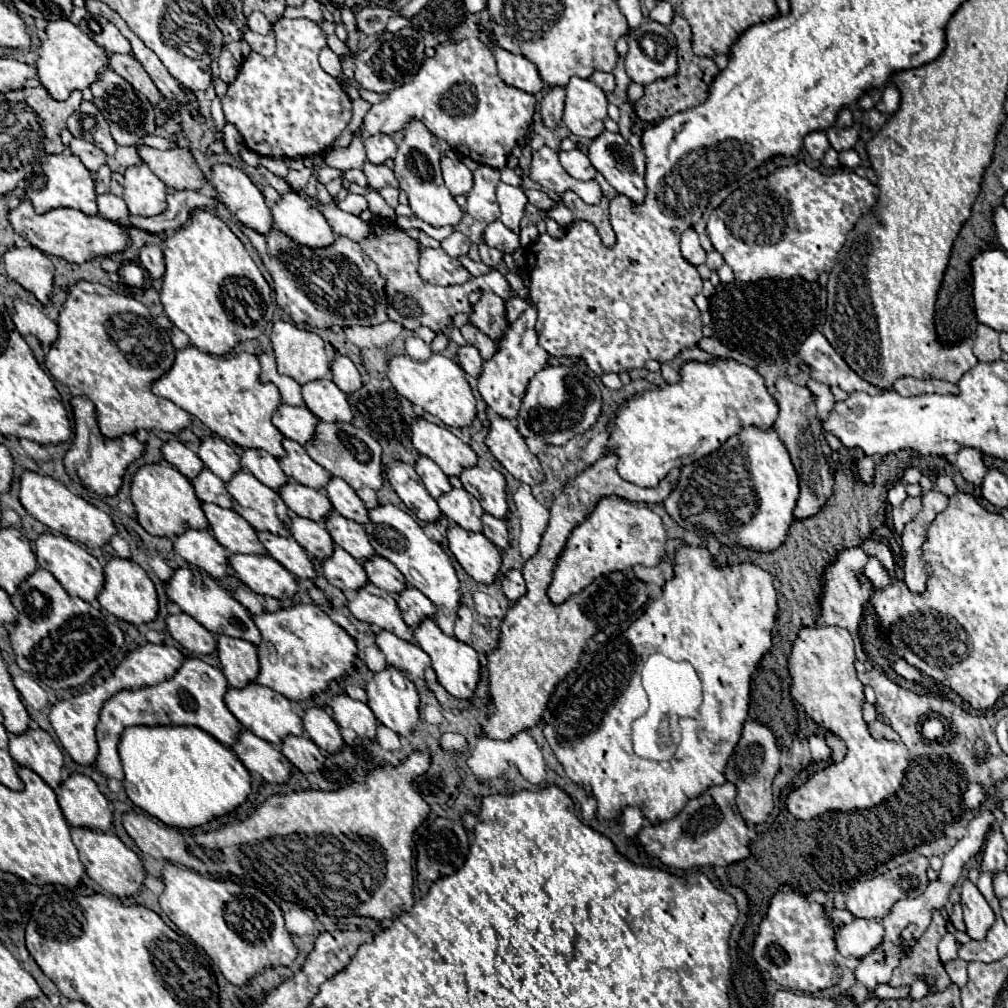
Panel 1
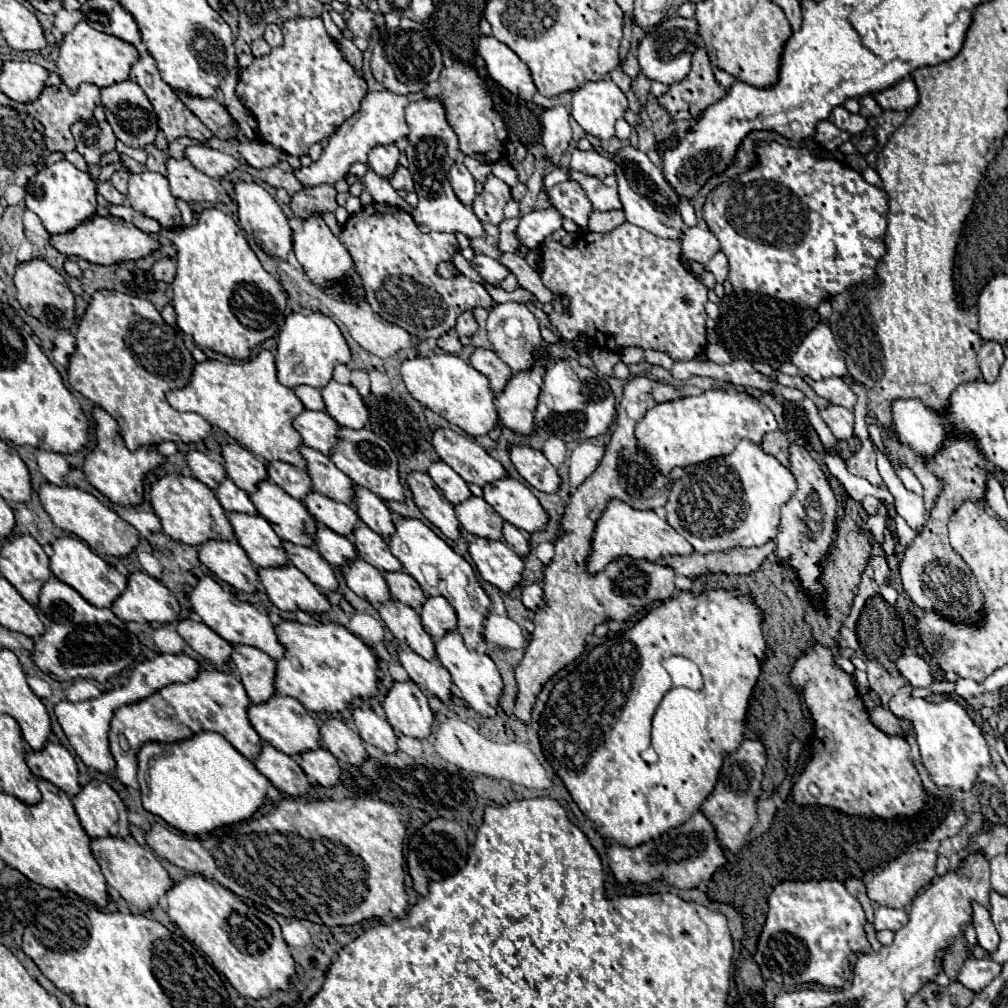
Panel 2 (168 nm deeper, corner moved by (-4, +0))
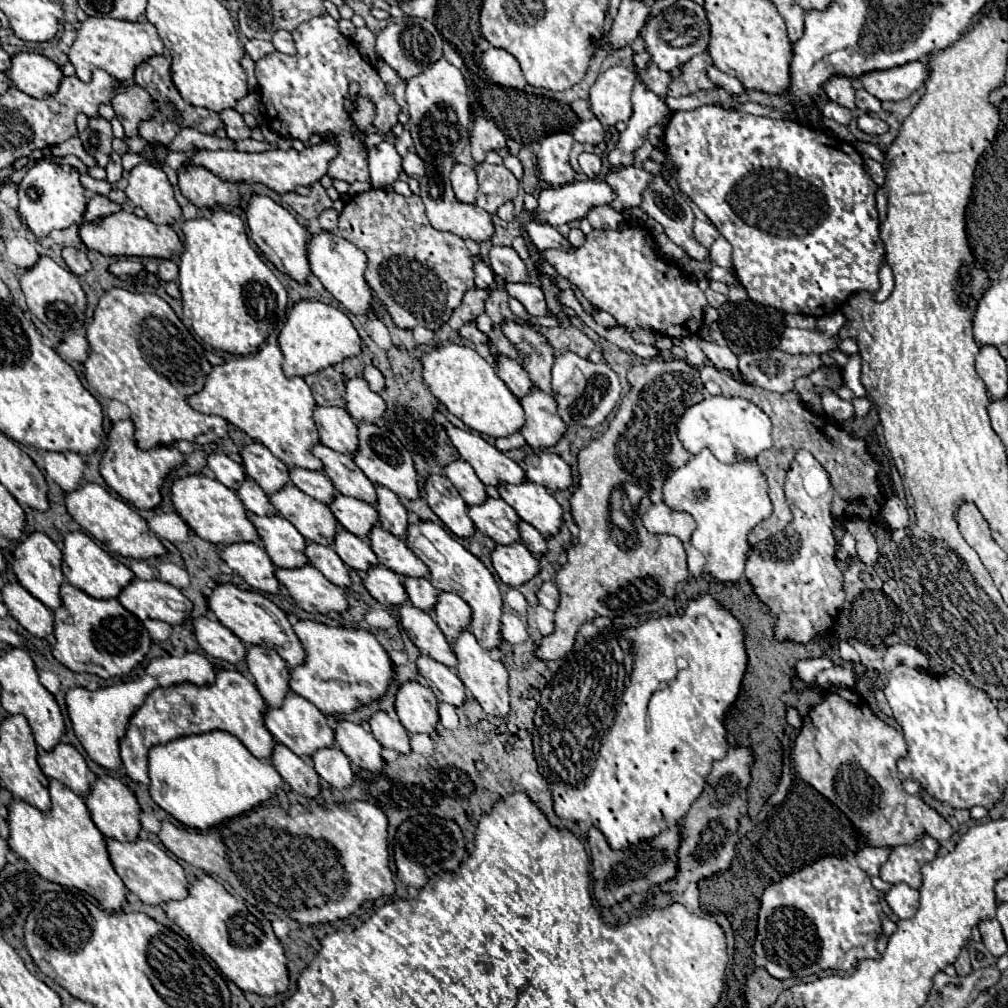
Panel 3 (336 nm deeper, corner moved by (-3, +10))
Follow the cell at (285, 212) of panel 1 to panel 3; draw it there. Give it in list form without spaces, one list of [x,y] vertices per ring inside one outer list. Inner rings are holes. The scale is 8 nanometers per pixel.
[[[323,230],[315,236],[309,236],[307,258],[309,258],[311,272],[321,280],[325,290],[335,300],[339,300],[349,312],[353,312],[353,314],[371,312],[373,294],[371,294],[367,282],[363,278],[363,272],[365,272],[365,266],[367,266],[367,258],[365,258],[363,250],[359,250],[353,242],[345,240],[343,236],[335,236],[333,232]]]

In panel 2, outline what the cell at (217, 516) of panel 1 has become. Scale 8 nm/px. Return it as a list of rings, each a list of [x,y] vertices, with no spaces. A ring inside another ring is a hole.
[[[230,512],[228,520],[234,528],[238,544],[244,548],[244,552],[256,566],[276,568],[292,564],[284,550],[284,540],[276,534],[276,530],[266,518]]]

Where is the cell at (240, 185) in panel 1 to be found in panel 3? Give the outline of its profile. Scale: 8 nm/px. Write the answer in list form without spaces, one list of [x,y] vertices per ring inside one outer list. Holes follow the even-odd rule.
[[[253,194],[247,204],[247,224],[251,230],[253,242],[269,258],[269,262],[273,262],[277,266],[277,270],[281,270],[283,274],[287,274],[299,282],[305,282],[305,278],[309,274],[307,248],[305,248],[309,236],[307,236],[307,230],[295,220],[295,216],[287,208],[283,208],[281,204],[271,200],[269,196]]]

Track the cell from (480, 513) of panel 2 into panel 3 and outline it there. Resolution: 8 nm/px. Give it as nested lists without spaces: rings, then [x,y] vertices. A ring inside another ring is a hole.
[[[487,498],[483,504],[469,506],[467,514],[473,520],[475,528],[495,542],[513,544],[519,540],[519,516],[505,500]]]

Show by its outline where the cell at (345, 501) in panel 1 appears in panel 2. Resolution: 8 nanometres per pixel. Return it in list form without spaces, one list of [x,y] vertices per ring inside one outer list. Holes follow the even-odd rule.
[[[356,486],[356,504],[358,504],[358,516],[364,524],[368,524],[372,530],[376,530],[376,534],[390,538],[394,534],[394,520],[392,520],[392,512],[388,508],[388,504],[372,494],[370,490]]]

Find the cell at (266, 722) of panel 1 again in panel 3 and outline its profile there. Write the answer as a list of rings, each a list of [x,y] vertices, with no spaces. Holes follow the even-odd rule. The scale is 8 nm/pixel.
[[[289,692],[279,708],[265,710],[265,728],[273,734],[273,738],[277,742],[285,744],[291,752],[295,752],[301,758],[313,756],[315,750],[333,746],[333,742],[335,742],[333,730],[329,728],[325,716],[317,710],[317,706],[313,706],[309,700],[305,700],[303,696],[299,696],[295,692]]]

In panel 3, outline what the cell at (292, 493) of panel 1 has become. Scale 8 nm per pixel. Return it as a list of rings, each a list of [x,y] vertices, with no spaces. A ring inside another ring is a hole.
[[[337,494],[329,502],[329,510],[333,512],[337,522],[345,530],[349,530],[351,534],[355,534],[359,538],[367,538],[367,532],[371,530],[371,526],[377,524],[375,508],[371,504],[367,504],[367,502],[351,498],[351,496]]]

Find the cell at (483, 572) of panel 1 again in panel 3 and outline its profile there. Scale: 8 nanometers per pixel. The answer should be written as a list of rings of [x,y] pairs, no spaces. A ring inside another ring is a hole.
[[[497,544],[491,562],[507,586],[521,586],[539,572],[539,560],[521,544]]]

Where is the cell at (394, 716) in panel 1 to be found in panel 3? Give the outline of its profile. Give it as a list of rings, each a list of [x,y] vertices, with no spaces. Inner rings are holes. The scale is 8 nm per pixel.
[[[403,682],[395,694],[395,712],[407,732],[431,734],[439,724],[435,694],[419,682]]]

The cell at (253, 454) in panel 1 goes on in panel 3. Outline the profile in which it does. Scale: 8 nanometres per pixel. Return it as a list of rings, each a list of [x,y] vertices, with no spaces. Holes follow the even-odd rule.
[[[293,466],[293,468],[289,468],[289,480],[299,490],[303,490],[307,496],[311,496],[319,502],[329,504],[335,496],[335,486],[321,470],[307,470],[307,468]]]

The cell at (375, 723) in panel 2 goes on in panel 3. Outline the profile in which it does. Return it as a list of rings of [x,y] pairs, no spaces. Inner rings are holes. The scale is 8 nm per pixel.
[[[375,712],[369,718],[369,726],[371,726],[371,734],[377,738],[377,742],[381,746],[391,748],[401,754],[411,752],[407,730],[403,728],[403,724],[399,720],[389,718],[385,712]]]

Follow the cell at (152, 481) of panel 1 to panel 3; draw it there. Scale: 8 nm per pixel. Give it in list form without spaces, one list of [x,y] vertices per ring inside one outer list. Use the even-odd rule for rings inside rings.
[[[191,474],[185,478],[177,478],[171,484],[171,502],[177,514],[185,520],[185,524],[203,540],[213,542],[217,546],[233,544],[233,542],[257,542],[259,536],[255,526],[247,520],[247,512],[233,490],[223,486],[219,480],[207,478],[203,474]]]

